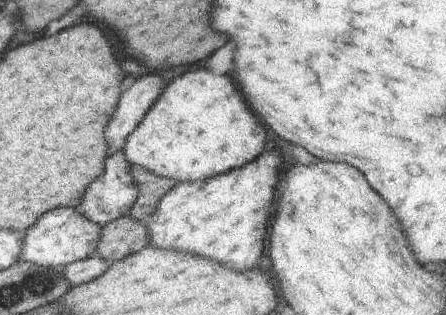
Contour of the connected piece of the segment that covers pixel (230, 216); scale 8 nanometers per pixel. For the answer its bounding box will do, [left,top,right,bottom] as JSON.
[147,142,283,272]

